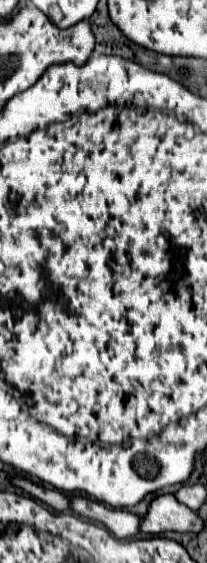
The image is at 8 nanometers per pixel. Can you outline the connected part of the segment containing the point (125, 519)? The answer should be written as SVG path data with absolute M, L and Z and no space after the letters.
M71 498L71 510L77 512L79 516L85 516L89 520L105 524L117 538L131 538L139 534L139 524L141 518L131 514L129 510L119 510L119 508L109 508L99 502L87 500L87 498Z

